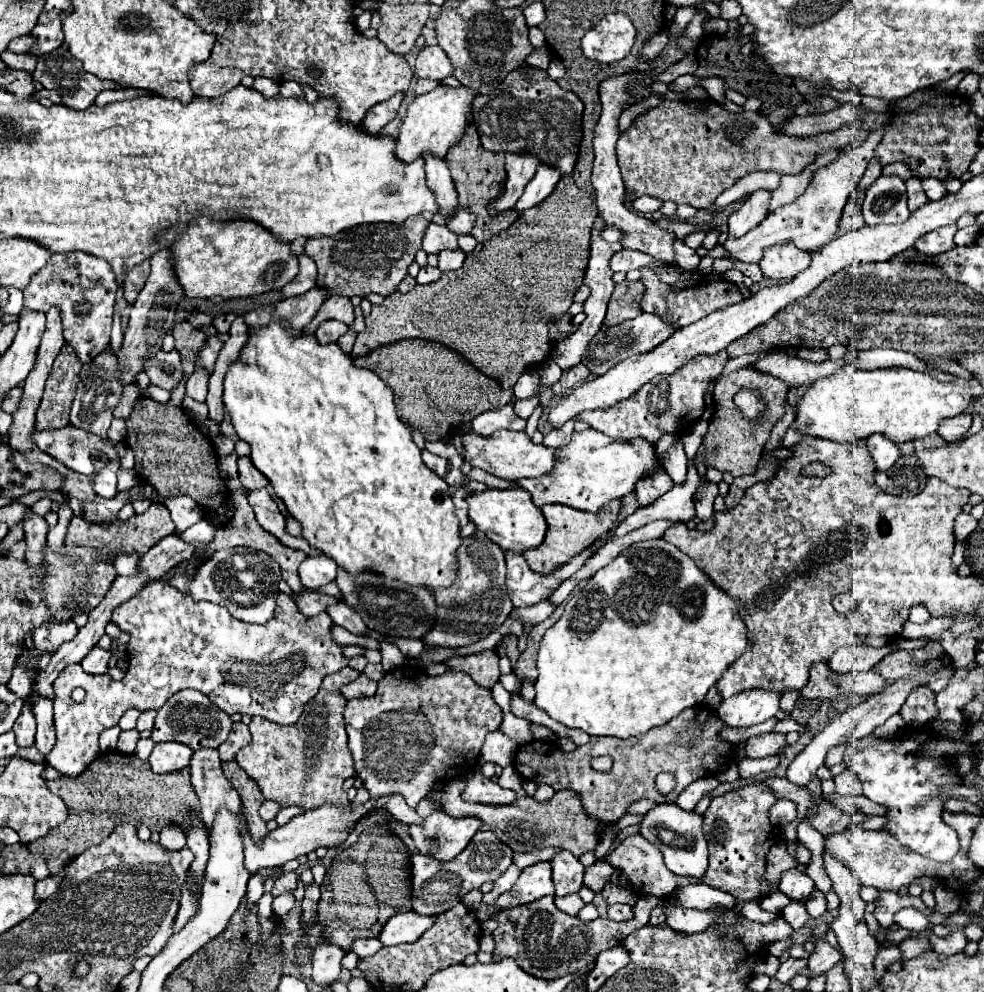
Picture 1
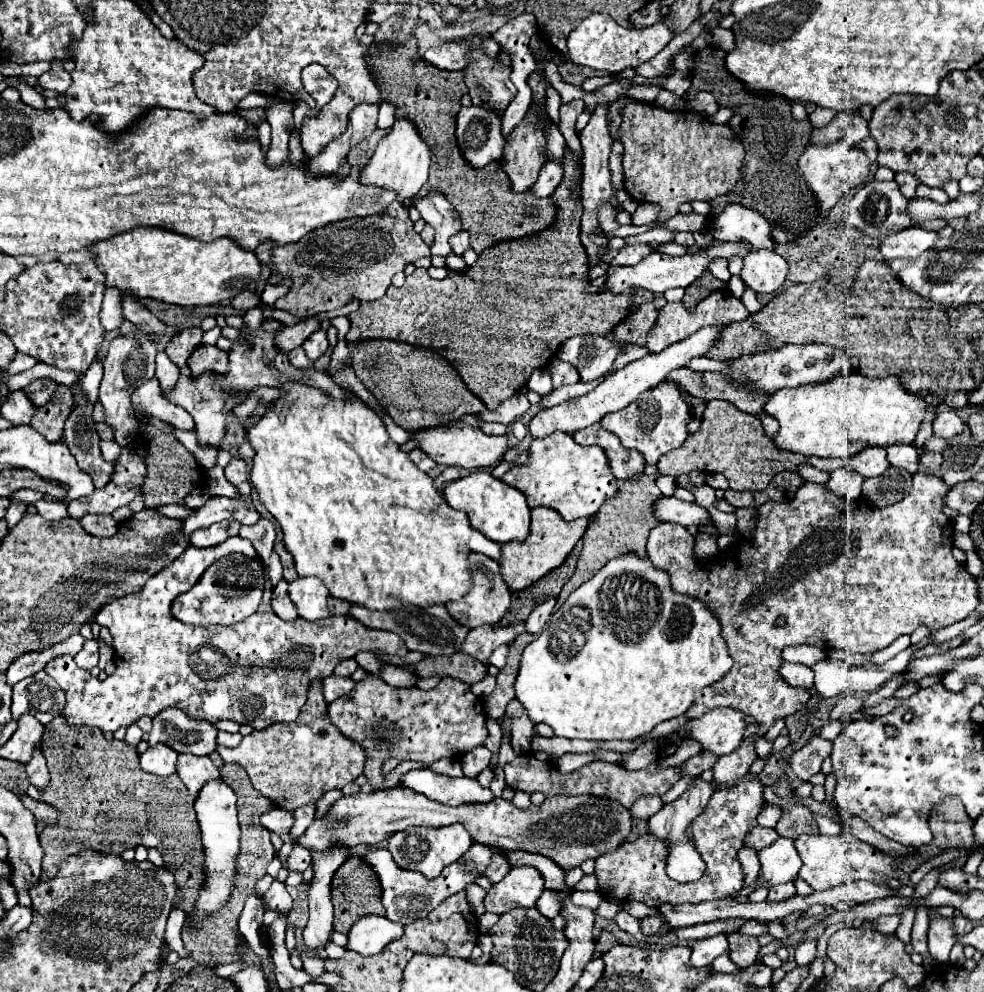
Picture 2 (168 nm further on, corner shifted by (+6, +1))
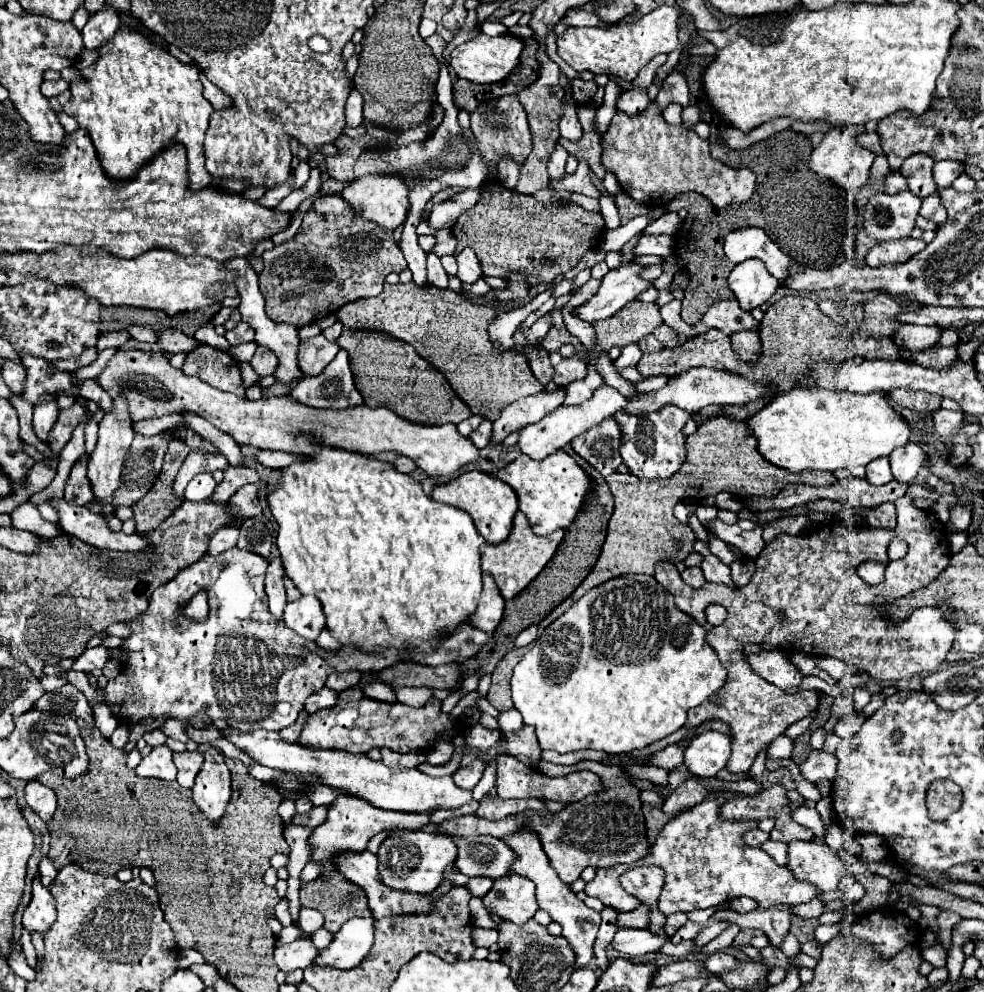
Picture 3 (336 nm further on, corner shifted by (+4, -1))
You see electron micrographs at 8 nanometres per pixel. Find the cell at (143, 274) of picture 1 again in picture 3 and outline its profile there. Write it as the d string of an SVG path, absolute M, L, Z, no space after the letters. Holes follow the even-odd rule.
M166 329L166 331L158 333L158 345L168 353L190 353L198 347L198 341L184 333Z

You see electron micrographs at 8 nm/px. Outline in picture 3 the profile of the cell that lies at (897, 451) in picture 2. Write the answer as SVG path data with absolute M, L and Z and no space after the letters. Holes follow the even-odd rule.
M906 443L904 447L894 449L888 459L894 479L902 483L912 483L926 459L926 454L916 443Z

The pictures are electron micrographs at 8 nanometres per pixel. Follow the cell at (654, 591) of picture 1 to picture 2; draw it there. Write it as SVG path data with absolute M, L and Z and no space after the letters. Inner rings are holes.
M618 555L616 559L608 561L600 573L596 573L592 579L582 583L560 609L556 609L550 617L550 625L544 627L544 631L524 649L522 661L520 661L520 673L516 679L516 699L524 705L528 711L528 717L532 723L548 723L558 737L568 739L594 739L594 741L606 741L606 739L638 739L646 733L650 733L658 723L684 715L688 707L694 703L696 695L716 683L720 677L724 677L732 667L732 657L728 655L728 645L724 643L720 621L714 615L710 607L700 603L698 599L692 599L690 595L680 595L672 591L670 579L666 571L658 571L658 567L652 567L652 561L648 555Z

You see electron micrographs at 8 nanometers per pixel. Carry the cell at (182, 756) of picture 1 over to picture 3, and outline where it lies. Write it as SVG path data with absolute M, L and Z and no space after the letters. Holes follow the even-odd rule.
M166 745L152 749L150 755L144 757L140 761L140 765L136 767L136 775L174 781L176 779L176 767L174 767L174 761L172 761L172 751Z

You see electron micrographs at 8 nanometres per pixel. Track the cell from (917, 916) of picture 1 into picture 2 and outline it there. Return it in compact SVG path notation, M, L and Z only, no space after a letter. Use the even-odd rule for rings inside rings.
M882 915L880 919L874 921L874 927L876 927L876 931L882 931L882 933L894 933L898 923L900 923L898 915Z

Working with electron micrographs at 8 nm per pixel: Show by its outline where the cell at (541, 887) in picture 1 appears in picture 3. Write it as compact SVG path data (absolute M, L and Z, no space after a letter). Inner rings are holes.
M520 875L496 879L490 893L486 893L482 901L488 913L496 913L500 919L516 925L524 925L538 911L534 883Z

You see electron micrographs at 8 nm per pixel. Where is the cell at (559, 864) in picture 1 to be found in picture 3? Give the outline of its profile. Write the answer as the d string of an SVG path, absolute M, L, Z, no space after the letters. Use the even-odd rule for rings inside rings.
M490 835L456 837L454 841L456 841L454 845L458 847L454 867L468 877L500 879L516 861L512 849Z

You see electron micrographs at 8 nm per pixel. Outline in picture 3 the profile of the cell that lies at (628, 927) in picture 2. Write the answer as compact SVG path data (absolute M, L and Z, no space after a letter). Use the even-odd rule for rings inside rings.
M620 929L614 935L614 939L612 939L610 945L616 951L620 951L622 955L638 957L638 955L646 955L646 953L658 951L666 941L670 941L670 937L652 935L646 929Z

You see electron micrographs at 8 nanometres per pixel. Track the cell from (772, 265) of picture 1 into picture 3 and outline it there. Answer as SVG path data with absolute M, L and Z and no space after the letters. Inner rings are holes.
M748 259L738 263L728 275L728 287L744 311L752 311L766 303L778 289L778 281L770 277L762 261Z

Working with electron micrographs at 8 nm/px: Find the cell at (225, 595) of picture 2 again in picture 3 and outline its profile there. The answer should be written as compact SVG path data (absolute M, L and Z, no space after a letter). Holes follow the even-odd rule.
M198 591L192 601L182 609L182 615L194 621L204 621L208 617L208 601L206 601L206 593Z

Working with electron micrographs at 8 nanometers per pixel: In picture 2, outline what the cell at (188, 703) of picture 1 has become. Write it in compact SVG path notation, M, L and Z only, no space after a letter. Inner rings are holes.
M168 707L152 719L148 743L164 743L178 753L210 755L216 749L216 735L216 725L202 719L192 719L180 711L180 707Z

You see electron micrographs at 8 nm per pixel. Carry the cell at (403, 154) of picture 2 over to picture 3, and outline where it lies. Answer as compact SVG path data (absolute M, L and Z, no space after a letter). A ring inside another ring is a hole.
M370 175L370 177L354 179L340 193L340 197L350 205L350 209L356 215L362 215L362 219L374 221L374 225L378 225L384 231L394 231L398 225L404 223L404 219L408 215L408 209L410 209L408 193L410 193L410 187L398 175Z

